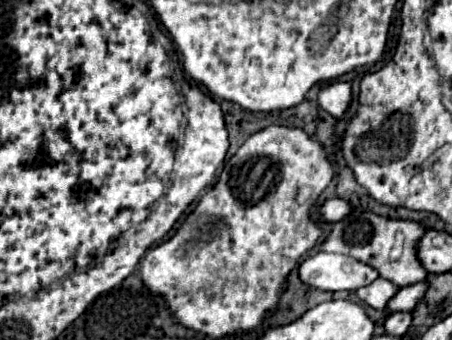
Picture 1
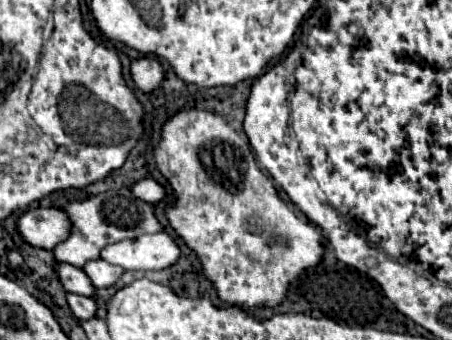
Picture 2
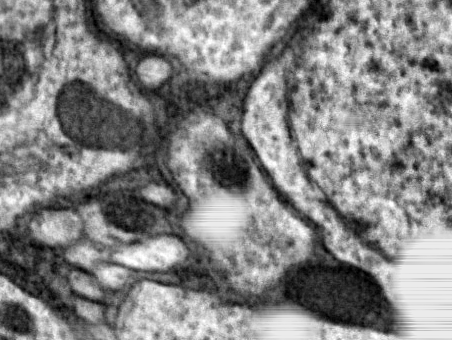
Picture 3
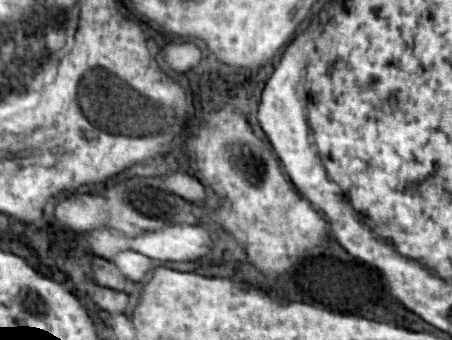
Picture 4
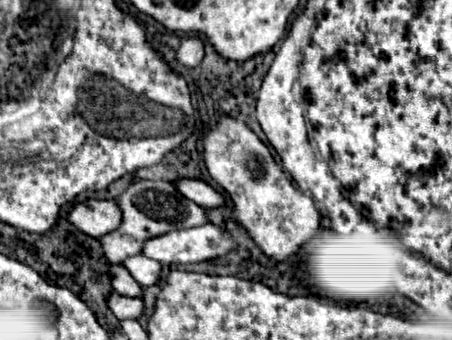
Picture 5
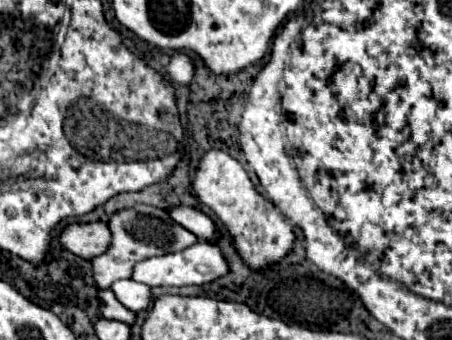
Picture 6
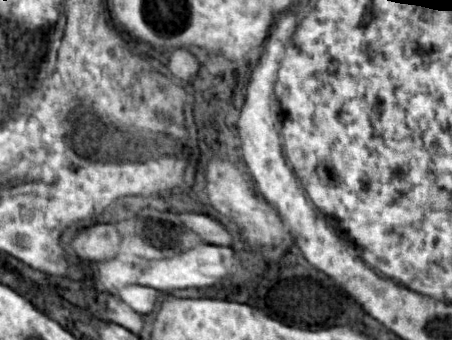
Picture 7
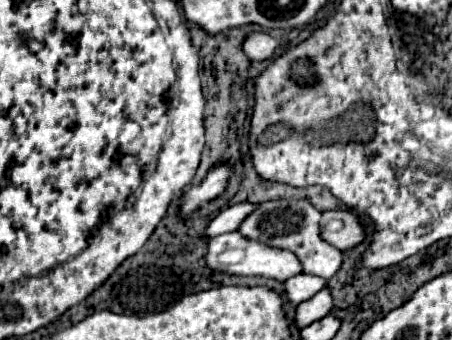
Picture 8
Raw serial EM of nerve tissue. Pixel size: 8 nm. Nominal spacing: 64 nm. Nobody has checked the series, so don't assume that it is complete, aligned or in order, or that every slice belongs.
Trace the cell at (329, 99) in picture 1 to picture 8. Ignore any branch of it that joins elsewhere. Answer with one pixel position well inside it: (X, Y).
(259, 47)

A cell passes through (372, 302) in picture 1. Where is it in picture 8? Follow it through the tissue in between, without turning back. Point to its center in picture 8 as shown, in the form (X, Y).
(299, 289)

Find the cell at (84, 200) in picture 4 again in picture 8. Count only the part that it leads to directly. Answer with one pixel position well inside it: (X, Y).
(341, 229)

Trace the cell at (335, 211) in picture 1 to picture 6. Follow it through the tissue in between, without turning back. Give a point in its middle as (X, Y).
(194, 220)

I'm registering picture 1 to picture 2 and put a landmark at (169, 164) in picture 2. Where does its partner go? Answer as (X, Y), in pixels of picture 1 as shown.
(304, 184)

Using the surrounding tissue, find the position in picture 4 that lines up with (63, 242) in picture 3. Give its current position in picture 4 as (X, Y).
(77, 226)

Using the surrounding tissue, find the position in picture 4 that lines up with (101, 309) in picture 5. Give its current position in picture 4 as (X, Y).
(95, 306)

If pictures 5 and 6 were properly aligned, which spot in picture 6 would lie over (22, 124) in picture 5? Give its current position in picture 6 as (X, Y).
(4, 144)

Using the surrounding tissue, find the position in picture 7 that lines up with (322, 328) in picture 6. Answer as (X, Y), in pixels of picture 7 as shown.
(322, 327)

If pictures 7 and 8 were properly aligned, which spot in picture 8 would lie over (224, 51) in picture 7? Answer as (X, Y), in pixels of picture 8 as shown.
(224, 38)

